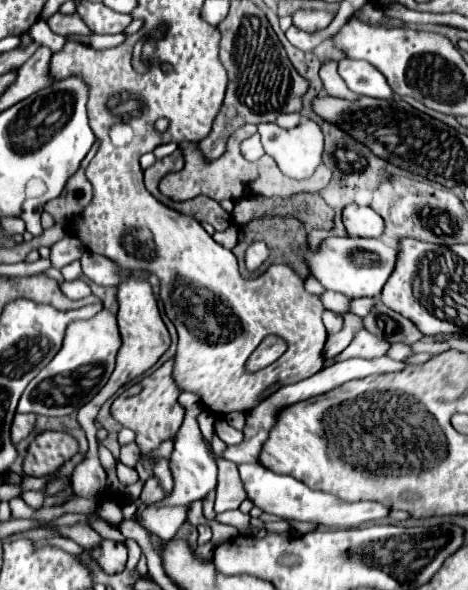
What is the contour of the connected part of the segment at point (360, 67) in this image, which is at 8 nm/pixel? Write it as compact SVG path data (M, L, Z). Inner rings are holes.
M343 58L339 62L339 74L349 86L349 90L353 90L359 96L371 96L371 98L381 98L381 100L393 96L393 90L387 84L385 76L369 62Z

